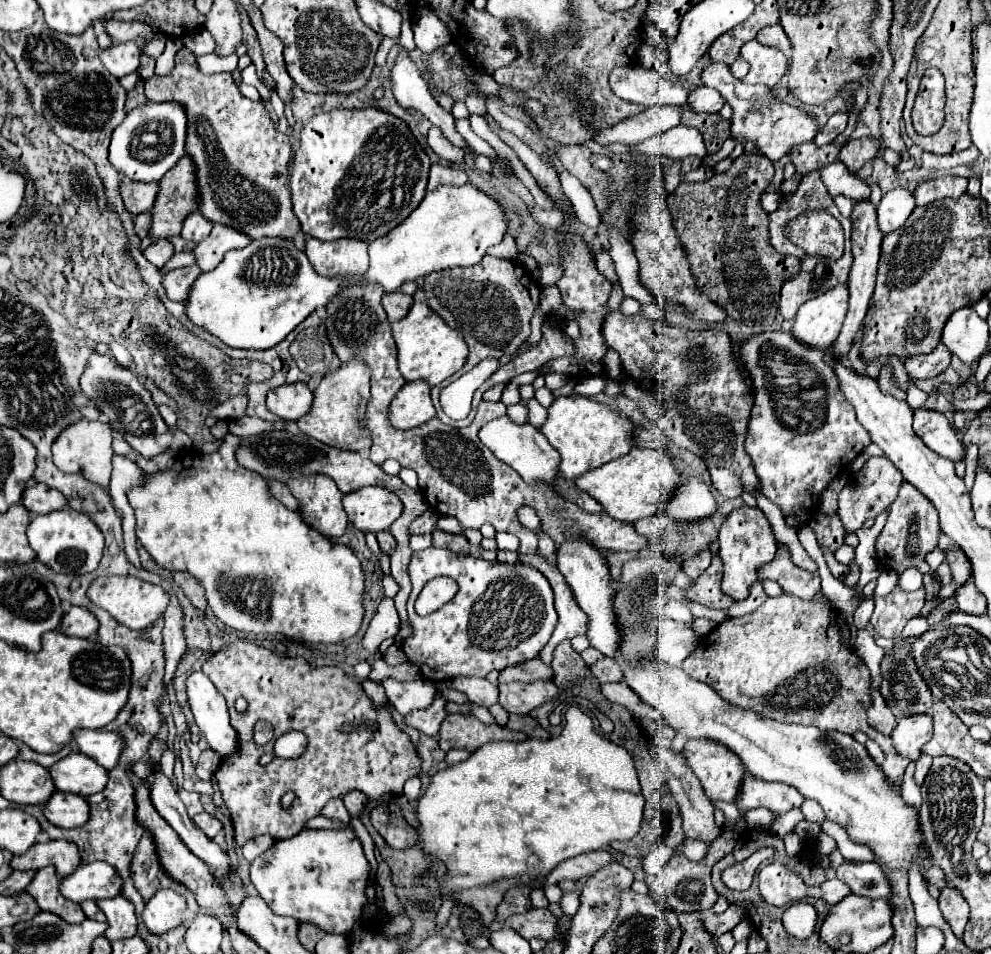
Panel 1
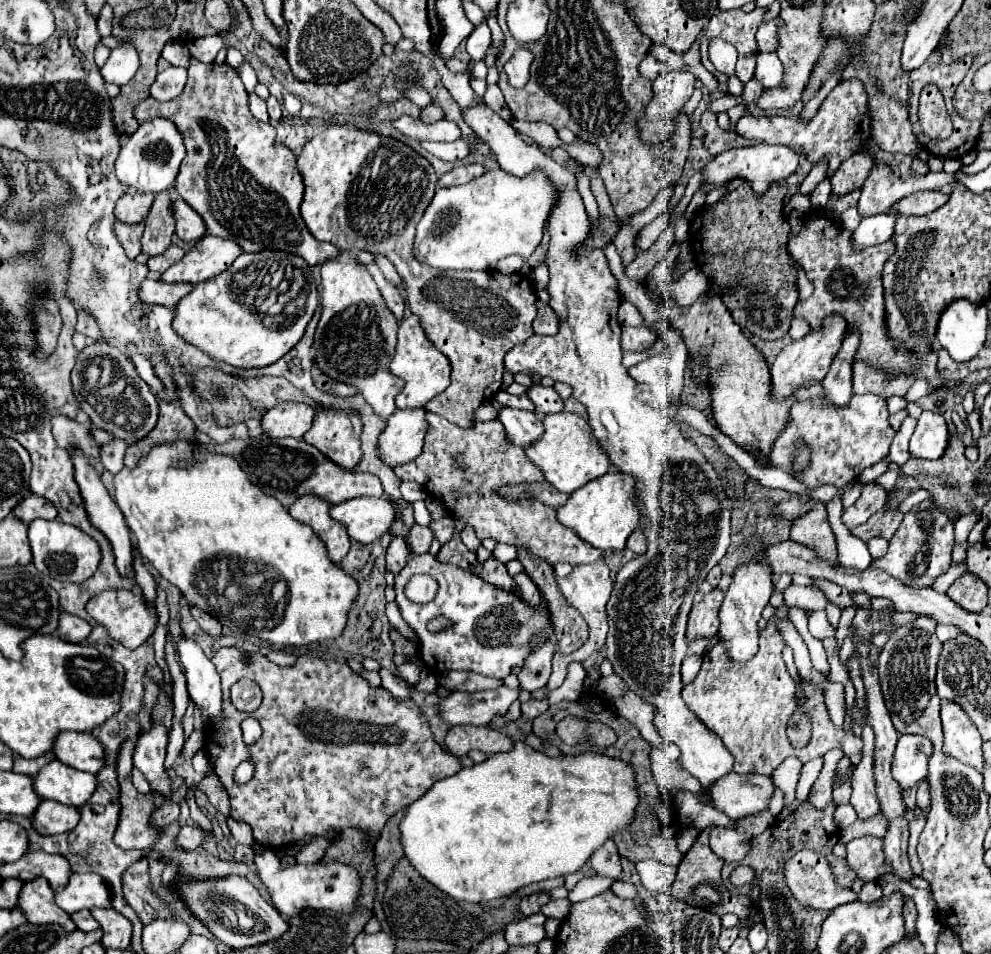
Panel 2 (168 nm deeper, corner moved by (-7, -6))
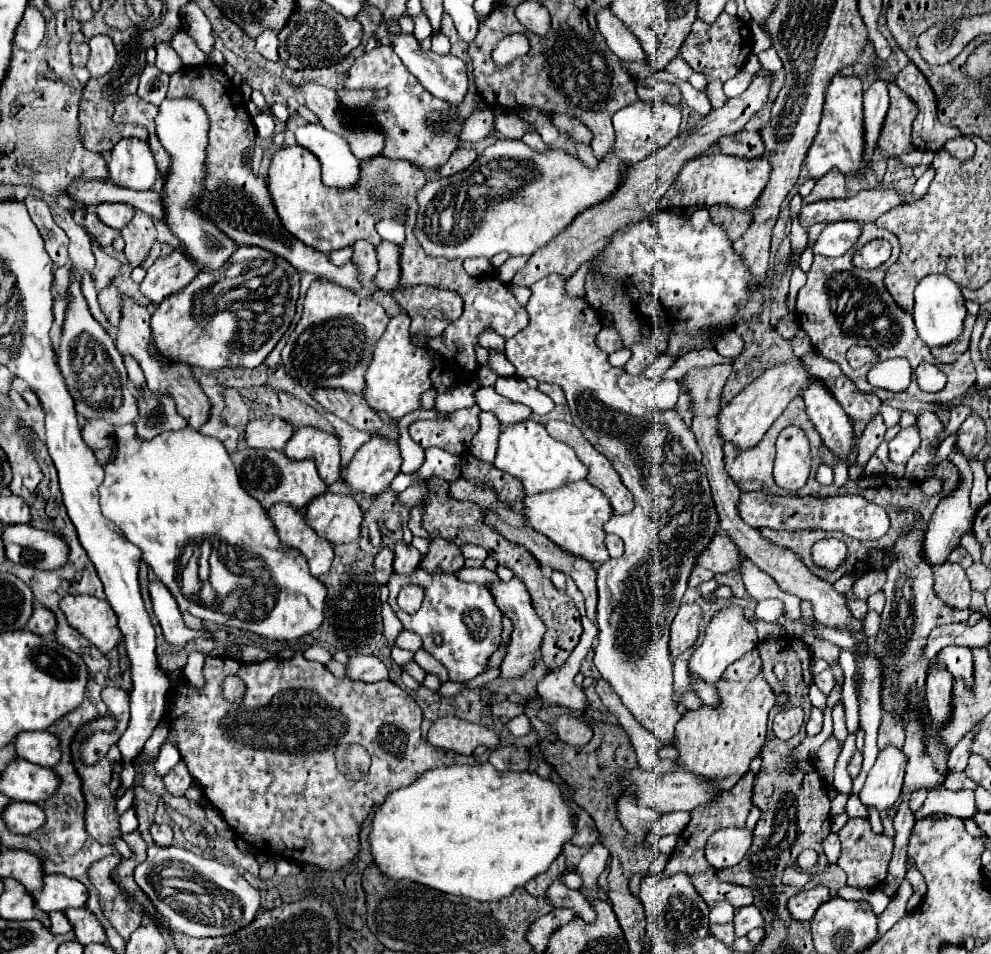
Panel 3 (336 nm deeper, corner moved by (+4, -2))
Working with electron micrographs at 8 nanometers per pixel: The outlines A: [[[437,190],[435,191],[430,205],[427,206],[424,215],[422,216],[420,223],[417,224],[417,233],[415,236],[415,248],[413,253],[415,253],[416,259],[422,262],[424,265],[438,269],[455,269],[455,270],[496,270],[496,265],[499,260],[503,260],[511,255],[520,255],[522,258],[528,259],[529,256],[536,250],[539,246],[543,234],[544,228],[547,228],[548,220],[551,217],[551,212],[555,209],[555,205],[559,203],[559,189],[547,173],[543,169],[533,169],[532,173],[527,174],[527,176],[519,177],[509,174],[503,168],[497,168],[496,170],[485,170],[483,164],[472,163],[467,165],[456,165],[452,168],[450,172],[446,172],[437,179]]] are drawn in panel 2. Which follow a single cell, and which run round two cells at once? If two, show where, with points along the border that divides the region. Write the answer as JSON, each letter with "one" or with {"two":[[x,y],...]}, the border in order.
{"A":{"two":[[485,170],[469,182],[460,185],[438,186]]}}

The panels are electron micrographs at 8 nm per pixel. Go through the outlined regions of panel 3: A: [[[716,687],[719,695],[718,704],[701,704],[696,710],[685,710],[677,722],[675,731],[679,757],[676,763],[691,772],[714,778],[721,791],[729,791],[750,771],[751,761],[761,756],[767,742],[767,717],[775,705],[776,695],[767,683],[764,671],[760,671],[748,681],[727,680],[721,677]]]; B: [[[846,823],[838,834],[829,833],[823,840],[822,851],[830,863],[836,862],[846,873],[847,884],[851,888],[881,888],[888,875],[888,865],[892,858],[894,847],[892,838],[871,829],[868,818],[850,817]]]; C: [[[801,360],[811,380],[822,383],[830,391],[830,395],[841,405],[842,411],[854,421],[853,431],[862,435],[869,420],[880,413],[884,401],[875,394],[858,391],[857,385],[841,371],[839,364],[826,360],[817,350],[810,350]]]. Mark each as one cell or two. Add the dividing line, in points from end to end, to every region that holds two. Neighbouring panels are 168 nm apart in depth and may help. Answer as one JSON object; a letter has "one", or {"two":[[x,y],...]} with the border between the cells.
{"A":"one","B":{"two":[[838,834],[840,854],[836,861]]},"C":"one"}

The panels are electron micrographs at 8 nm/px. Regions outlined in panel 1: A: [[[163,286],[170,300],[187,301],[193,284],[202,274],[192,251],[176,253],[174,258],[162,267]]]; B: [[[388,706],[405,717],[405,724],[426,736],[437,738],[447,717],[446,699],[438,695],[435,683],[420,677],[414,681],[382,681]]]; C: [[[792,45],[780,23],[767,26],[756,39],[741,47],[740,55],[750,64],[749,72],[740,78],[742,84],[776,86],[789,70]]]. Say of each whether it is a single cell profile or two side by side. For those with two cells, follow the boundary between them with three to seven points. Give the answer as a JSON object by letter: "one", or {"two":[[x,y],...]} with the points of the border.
{"A":{"two":[[196,265],[175,267],[164,273]]},"B":{"two":[[437,694],[432,703],[425,709],[413,709],[404,716]]},"C":{"two":[[756,40],[759,40],[764,45],[779,49],[787,55]]}}

